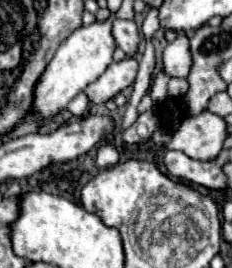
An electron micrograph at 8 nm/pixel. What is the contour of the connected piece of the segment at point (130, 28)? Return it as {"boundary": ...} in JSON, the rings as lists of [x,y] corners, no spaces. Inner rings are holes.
{"boundary":[[[116,18],[112,22],[112,36],[116,40],[116,44],[126,52],[126,54],[134,54],[138,50],[138,28],[132,20],[120,20]]]}

